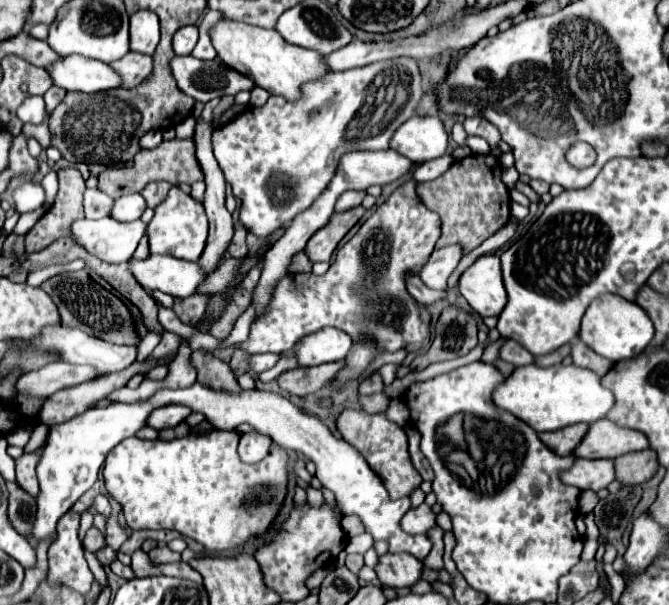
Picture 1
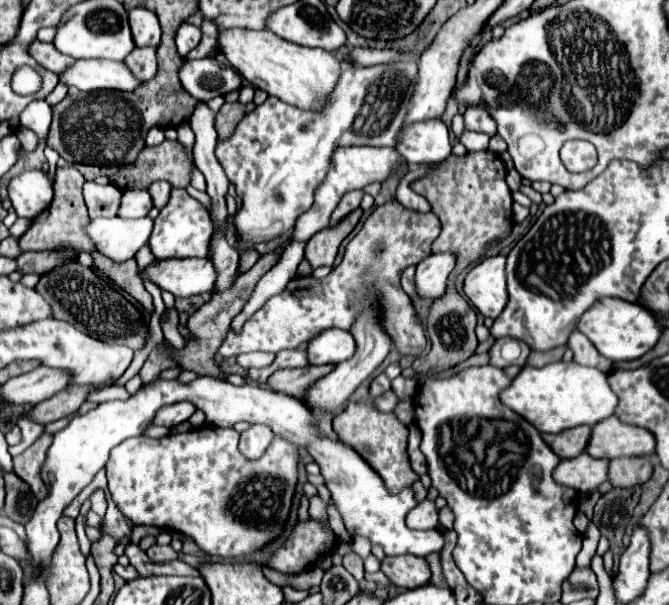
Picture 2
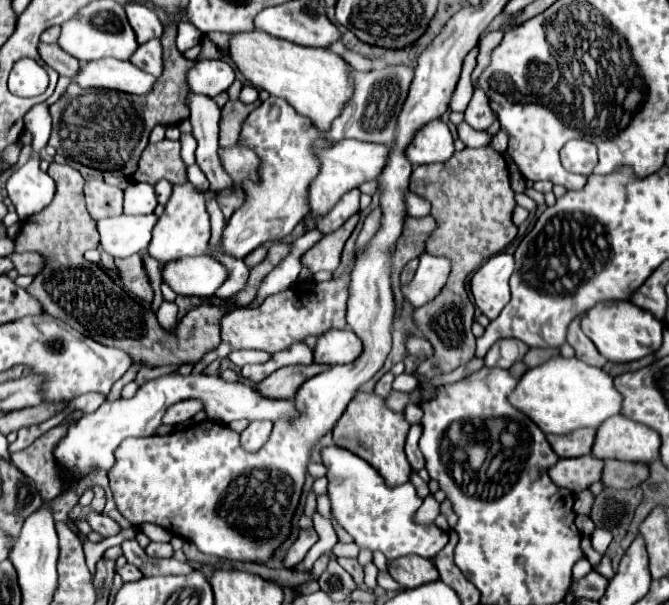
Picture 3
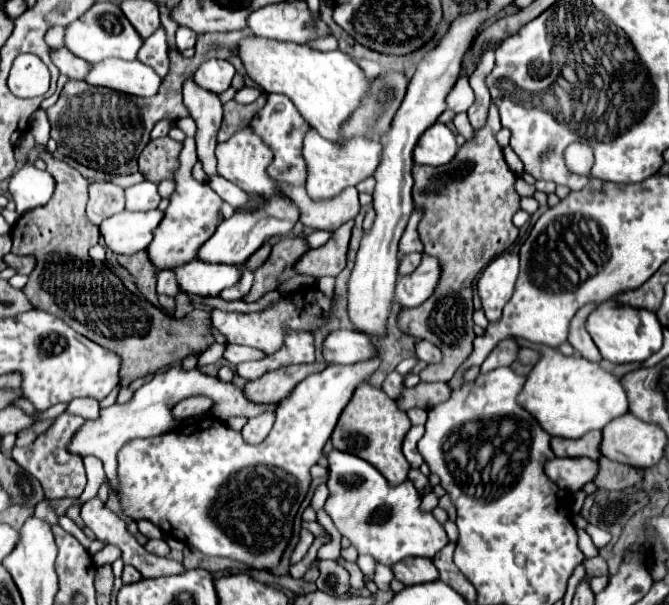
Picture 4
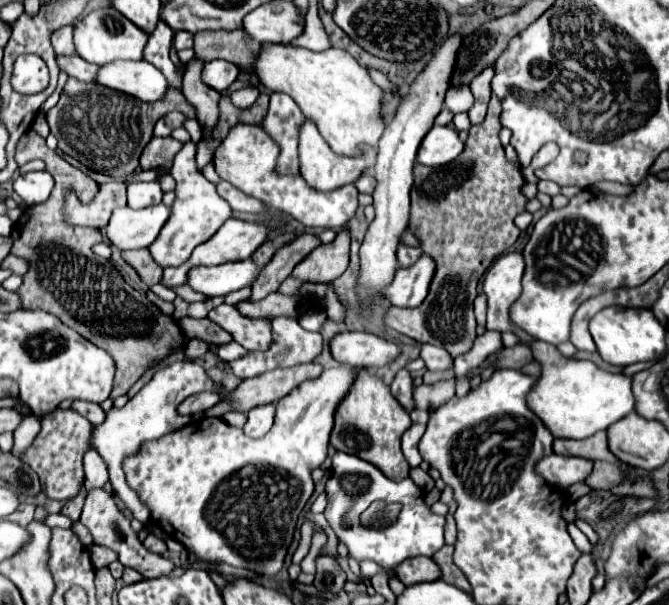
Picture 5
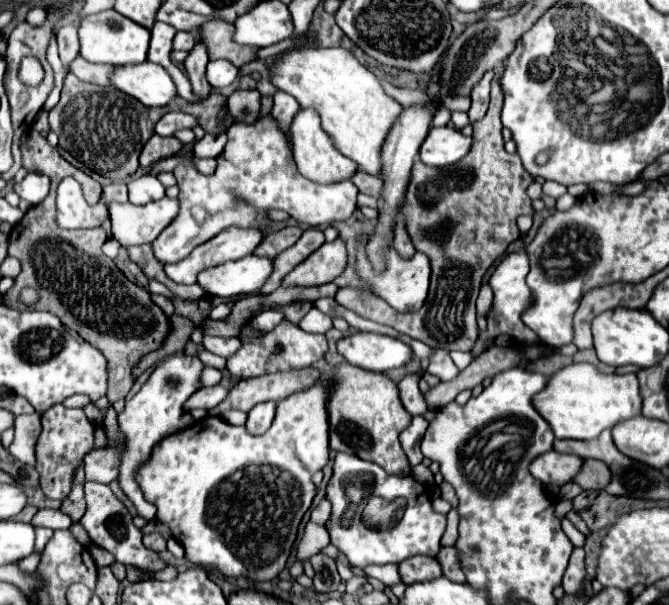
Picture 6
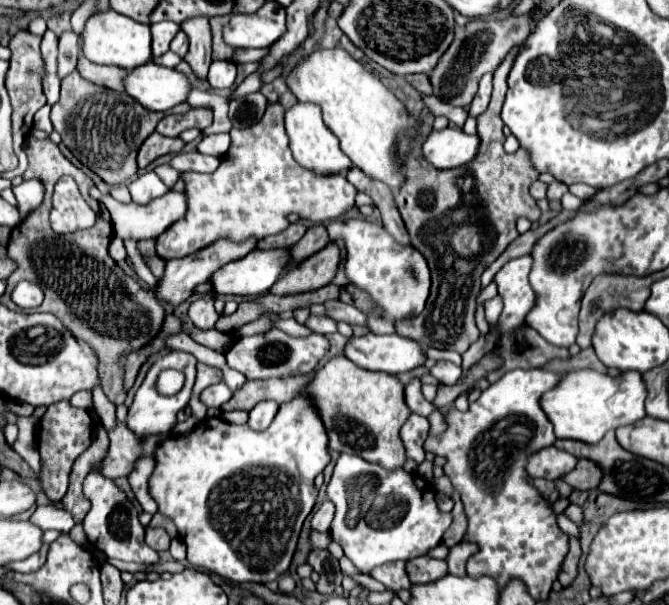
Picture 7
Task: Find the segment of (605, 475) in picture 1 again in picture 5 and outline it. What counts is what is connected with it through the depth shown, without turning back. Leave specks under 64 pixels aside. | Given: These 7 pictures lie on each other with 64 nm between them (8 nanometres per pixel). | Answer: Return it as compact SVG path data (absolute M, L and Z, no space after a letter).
M550 454L550 456L544 456L538 462L536 472L542 474L548 484L566 490L572 484L584 482L590 476L590 472L592 472L592 464L594 462L590 462L586 458L572 458L572 456Z

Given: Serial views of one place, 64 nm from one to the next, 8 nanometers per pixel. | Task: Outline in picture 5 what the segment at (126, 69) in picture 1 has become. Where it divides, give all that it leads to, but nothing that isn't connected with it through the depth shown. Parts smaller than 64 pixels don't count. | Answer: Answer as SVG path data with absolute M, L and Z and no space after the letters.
M162 20L158 22L156 30L148 36L148 44L144 46L144 60L160 68L160 72L166 76L170 86L176 84L176 88L182 88L182 76L178 74L174 62L170 60L170 46L172 46L172 28L164 24Z

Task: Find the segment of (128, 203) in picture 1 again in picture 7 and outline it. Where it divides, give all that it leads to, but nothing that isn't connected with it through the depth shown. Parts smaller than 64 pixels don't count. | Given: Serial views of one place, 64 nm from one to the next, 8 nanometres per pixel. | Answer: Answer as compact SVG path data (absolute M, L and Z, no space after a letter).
M146 172L138 176L134 182L130 182L128 190L132 194L132 202L148 204L150 200L164 196L168 192L168 186L156 176L156 172Z

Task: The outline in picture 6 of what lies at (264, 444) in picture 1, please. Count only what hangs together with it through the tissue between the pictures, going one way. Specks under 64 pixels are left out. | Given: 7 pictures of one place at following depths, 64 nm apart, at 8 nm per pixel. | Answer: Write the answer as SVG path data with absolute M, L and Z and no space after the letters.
M262 402L262 404L254 406L248 412L246 430L250 434L264 434L270 428L272 420L274 420L274 410L276 410L276 404L274 402Z

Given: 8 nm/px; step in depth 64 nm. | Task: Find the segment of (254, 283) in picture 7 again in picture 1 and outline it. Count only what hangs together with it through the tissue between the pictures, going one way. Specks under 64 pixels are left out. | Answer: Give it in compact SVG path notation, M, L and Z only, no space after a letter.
M148 256L144 260L132 258L130 272L144 290L160 290L174 298L188 298L196 292L198 284L206 280L206 272L198 262L178 260L174 256Z

